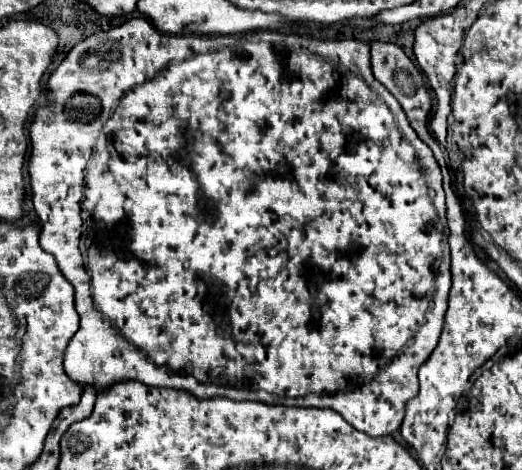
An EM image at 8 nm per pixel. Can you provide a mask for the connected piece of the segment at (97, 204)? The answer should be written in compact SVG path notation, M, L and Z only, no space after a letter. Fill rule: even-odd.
M132 18L120 27L114 27L106 33L94 33L88 39L80 41L48 79L50 103L36 109L36 117L30 125L32 157L28 171L32 179L32 203L42 221L40 245L56 257L62 275L74 285L76 291L74 299L76 311L80 315L80 329L66 347L64 369L70 379L82 385L92 383L98 391L110 387L112 383L134 379L156 387L186 389L200 399L224 395L230 399L254 399L274 405L330 407L362 433L368 433L372 437L392 435L404 419L406 401L418 395L418 367L436 349L444 325L444 311L448 308L451 257L448 243L444 243L446 205L440 167L432 151L420 139L410 139L418 135L412 131L406 115L402 113L402 107L374 79L369 44L354 39L324 39L319 48L304 45L304 49L300 49L288 47L284 43L270 45L264 41L248 41L236 47L206 53L210 49L210 39L212 37L162 33L154 29L146 19ZM82 209L90 215L90 221L94 225L94 233L90 233L94 235L94 241L90 241L90 247L86 249L86 259L82 257L82 251L78 247L83 224L80 217ZM108 317L118 325L120 333L130 339L130 343L122 335L118 335L114 327L110 327ZM232 387L262 389L268 393L238 391Z

